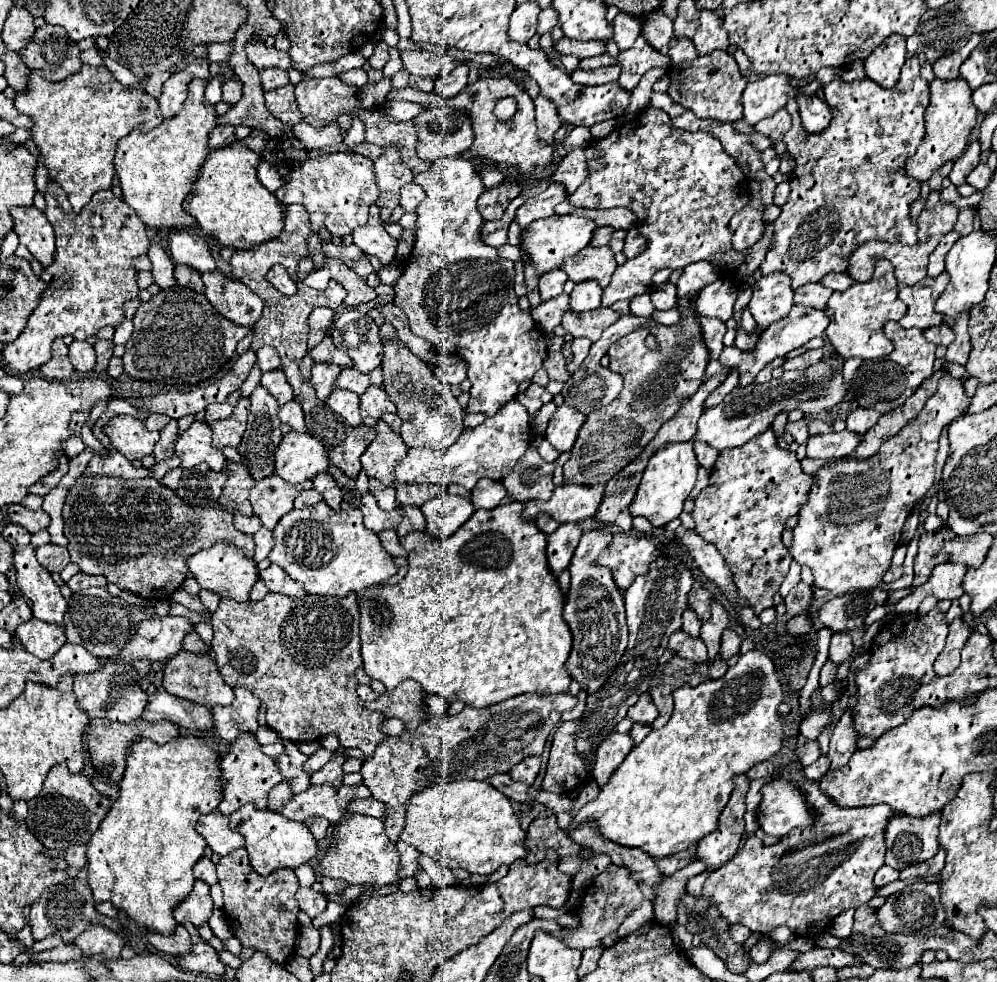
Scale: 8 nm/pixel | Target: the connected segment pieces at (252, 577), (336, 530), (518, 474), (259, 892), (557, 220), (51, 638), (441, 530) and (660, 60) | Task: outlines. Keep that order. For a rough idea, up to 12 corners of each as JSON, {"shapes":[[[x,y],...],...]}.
{"shapes":[[[228,543],[188,557],[202,589],[248,601],[256,563]],[[324,501],[278,521],[268,559],[310,595],[396,573],[360,509]],[[536,447],[516,463],[504,487],[516,501],[548,501],[554,463]],[[248,851],[216,865],[244,947],[284,963],[298,933],[292,869],[258,875]],[[552,215],[522,231],[538,275],[590,243],[592,219]],[[32,617],[14,637],[38,659],[66,643],[64,629]],[[438,495],[424,503],[426,533],[448,539],[474,513],[472,501]],[[644,39],[620,52],[618,83],[632,91],[644,73],[672,61]]]}

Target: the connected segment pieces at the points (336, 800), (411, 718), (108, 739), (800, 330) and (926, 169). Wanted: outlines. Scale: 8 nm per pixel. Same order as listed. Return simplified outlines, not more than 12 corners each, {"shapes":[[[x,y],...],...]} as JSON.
{"shapes":[[[310,785],[278,811],[292,821],[312,815],[336,823],[352,799],[368,799],[356,787]],[[402,681],[364,707],[398,717],[412,731],[428,719],[424,691]],[[168,721],[110,723],[86,727],[92,765],[120,781],[128,749],[138,737],[168,743],[180,735]],[[794,305],[752,353],[724,347],[718,361],[740,369],[740,387],[772,359],[824,335],[822,309]],[[964,79],[930,83],[926,135],[906,175],[928,181],[968,147],[978,109]]]}

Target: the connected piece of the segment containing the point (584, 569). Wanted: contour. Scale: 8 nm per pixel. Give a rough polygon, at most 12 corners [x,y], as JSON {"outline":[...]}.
{"outline":[[582,535],[568,565],[566,671],[592,695],[628,643],[624,595],[598,565],[612,535]]}

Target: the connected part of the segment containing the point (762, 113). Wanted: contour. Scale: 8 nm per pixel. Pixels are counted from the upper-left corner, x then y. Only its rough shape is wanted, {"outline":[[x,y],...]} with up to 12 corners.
{"outline":[[766,75],[742,93],[742,121],[754,127],[796,97],[788,75]]}

